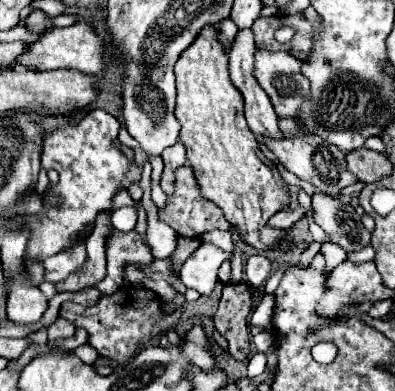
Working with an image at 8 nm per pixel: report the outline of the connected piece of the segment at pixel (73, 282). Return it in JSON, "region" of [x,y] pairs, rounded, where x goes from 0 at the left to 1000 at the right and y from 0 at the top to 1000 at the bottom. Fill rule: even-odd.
{"region":[[[253,547],[243,558],[238,593],[218,609],[218,670],[208,685],[142,721],[142,747],[182,747],[233,737],[268,706],[268,624],[263,604],[284,588],[278,547]]]}

